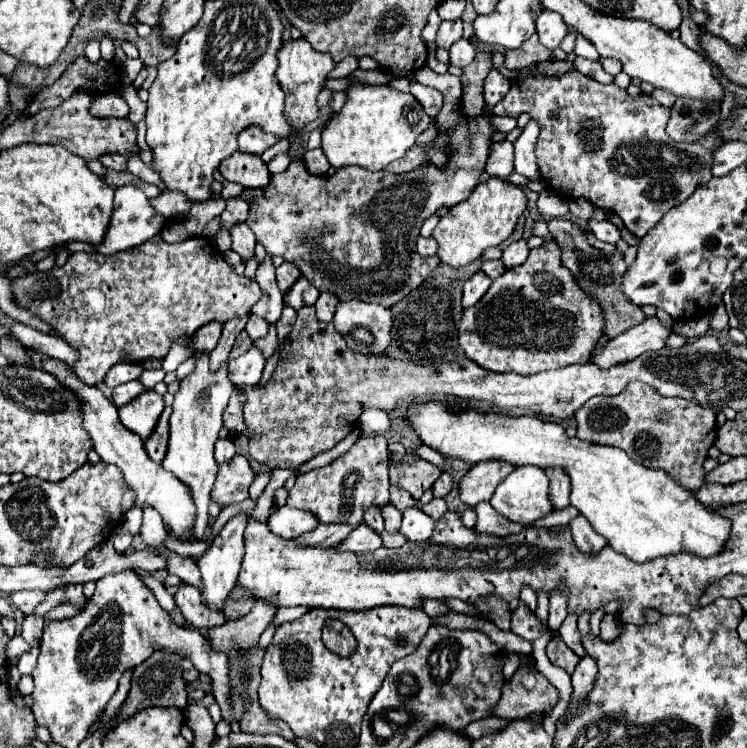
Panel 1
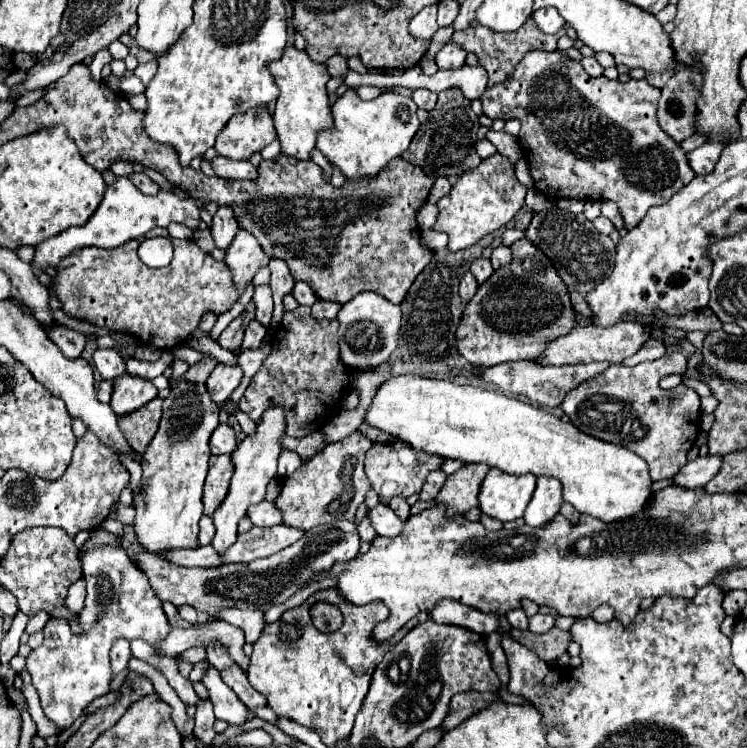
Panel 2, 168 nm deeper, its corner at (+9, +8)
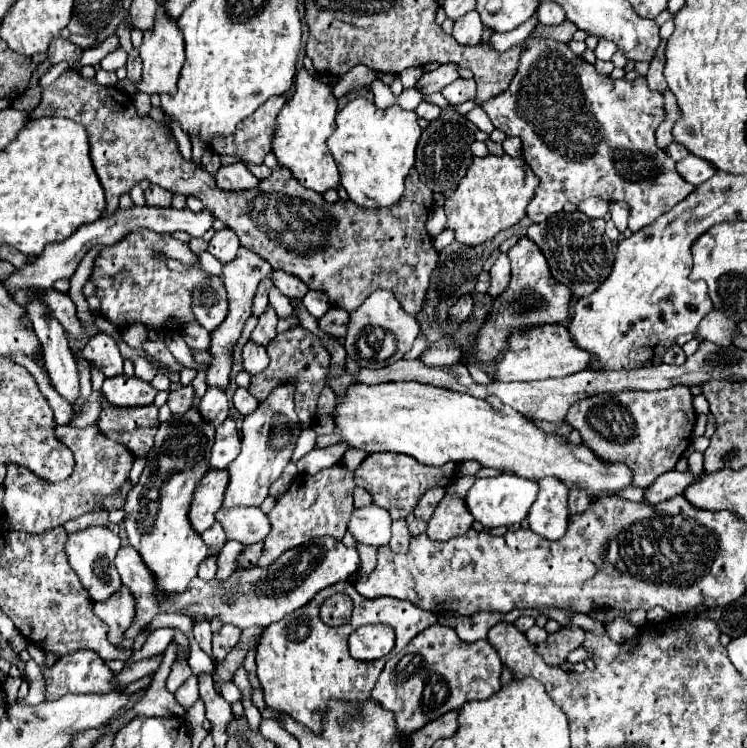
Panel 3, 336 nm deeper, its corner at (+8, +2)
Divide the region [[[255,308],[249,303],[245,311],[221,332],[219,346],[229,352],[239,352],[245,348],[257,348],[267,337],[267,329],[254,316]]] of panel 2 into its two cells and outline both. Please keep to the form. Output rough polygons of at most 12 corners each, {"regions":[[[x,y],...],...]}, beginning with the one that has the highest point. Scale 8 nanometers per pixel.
{"regions":[[[254,304],[232,320],[217,340],[229,352],[242,350]],[[250,320],[242,349],[257,348],[267,337],[268,327]]]}

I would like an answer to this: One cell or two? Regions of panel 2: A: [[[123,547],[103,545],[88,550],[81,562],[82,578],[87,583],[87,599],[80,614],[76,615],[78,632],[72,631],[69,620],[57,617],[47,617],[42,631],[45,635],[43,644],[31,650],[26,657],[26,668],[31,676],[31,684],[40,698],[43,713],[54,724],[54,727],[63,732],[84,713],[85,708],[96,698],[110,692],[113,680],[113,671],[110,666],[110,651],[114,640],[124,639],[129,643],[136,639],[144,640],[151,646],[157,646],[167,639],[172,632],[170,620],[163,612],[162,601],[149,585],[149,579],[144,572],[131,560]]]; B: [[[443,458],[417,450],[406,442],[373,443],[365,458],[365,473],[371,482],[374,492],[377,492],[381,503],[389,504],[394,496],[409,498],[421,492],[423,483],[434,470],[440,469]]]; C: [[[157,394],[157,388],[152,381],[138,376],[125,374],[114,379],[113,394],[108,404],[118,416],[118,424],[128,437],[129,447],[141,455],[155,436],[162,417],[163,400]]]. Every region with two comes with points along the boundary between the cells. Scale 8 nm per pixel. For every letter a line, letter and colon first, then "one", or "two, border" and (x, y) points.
A: one
B: one
C: two, border (158, 397), (154, 397), (130, 414), (118, 417)

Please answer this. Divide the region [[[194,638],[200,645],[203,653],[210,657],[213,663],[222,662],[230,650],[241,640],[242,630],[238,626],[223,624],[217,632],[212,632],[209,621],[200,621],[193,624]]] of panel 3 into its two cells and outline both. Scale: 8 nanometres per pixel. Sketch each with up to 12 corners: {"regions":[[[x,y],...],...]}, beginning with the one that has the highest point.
{"regions":[[[209,621],[193,624],[194,638],[203,653],[216,663]],[[223,624],[212,634],[212,656],[222,662],[243,632]]]}

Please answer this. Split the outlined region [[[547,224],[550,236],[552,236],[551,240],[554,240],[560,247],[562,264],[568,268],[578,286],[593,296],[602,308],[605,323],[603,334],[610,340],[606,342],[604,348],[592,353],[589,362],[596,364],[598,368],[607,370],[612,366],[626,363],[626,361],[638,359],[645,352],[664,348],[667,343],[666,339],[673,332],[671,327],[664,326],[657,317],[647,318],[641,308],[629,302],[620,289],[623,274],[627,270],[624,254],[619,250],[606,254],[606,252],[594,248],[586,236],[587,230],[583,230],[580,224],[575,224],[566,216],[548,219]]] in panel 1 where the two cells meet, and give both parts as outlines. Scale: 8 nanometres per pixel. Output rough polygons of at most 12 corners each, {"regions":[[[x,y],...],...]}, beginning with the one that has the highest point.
{"regions":[[[547,220],[561,261],[602,308],[609,339],[646,321],[622,293],[624,254],[580,224]],[[657,317],[608,340],[589,362],[607,370],[664,348]]]}

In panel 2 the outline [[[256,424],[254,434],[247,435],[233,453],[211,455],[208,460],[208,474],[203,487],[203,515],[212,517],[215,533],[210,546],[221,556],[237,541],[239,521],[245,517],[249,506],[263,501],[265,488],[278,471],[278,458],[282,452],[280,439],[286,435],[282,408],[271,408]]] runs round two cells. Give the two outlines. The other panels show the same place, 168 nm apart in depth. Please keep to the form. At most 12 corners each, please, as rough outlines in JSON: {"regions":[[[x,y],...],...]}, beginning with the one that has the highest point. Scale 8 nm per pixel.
{"regions":[[[282,408],[231,453],[234,474],[212,516],[210,546],[224,556],[249,506],[278,471]],[[231,454],[211,455],[203,487],[203,515],[212,517],[227,497]]]}

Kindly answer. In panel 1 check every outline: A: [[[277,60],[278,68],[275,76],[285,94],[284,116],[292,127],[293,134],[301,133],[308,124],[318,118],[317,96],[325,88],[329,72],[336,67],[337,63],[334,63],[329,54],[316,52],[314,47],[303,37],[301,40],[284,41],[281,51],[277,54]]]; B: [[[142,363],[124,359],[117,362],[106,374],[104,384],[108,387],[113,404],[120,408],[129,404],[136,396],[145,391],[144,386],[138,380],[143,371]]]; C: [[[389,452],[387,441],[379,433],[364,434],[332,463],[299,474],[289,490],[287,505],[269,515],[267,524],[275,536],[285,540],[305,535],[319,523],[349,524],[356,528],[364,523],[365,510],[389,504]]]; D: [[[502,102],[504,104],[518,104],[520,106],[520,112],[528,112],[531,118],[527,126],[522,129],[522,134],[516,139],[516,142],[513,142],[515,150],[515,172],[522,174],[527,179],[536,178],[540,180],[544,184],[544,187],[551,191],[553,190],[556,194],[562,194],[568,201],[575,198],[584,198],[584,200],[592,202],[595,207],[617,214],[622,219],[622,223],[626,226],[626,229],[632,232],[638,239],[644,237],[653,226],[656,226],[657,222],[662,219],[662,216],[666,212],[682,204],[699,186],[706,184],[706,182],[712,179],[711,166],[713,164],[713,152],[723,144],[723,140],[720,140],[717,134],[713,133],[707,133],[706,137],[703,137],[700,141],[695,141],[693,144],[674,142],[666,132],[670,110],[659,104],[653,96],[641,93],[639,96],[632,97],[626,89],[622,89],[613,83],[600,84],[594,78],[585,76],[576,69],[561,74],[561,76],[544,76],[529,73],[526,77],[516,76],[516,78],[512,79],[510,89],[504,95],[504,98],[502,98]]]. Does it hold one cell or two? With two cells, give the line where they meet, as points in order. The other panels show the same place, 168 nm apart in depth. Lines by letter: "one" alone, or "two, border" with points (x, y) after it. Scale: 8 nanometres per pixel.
A: one
B: two, border (137, 379), (120, 383), (109, 390)
C: two, border (287, 504), (289, 507), (309, 511), (317, 519), (318, 523)
D: two, border (531, 120), (538, 127), (534, 145), (536, 165), (547, 187)

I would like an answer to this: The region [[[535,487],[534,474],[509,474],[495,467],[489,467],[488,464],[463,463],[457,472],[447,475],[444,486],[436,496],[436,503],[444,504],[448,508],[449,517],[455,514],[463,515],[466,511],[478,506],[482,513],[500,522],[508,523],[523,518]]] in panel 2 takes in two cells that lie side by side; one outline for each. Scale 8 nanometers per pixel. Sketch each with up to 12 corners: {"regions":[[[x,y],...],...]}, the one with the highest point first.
{"regions":[[[465,464],[447,480],[436,503],[448,516],[478,506],[488,464]],[[490,467],[478,508],[500,522],[523,518],[534,474]]]}

